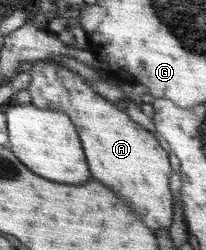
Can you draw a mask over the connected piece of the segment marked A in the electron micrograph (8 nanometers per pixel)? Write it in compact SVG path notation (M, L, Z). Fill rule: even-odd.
M46 59L46 61L34 61L33 65L29 71L32 78L27 88L32 96L31 103L38 108L63 112L70 117L76 127L78 136L80 136L84 154L86 154L86 160L88 160L88 168L92 172L92 178L106 184L110 190L118 192L118 196L128 200L130 206L134 208L134 212L140 216L140 220L152 232L168 228L172 224L173 214L173 195L170 193L168 182L173 176L173 171L170 161L168 161L170 151L159 140L159 137L141 127L140 123L120 111L114 103L111 104L107 99L98 95L88 81L84 81L79 73L66 68L64 64L47 62Z

